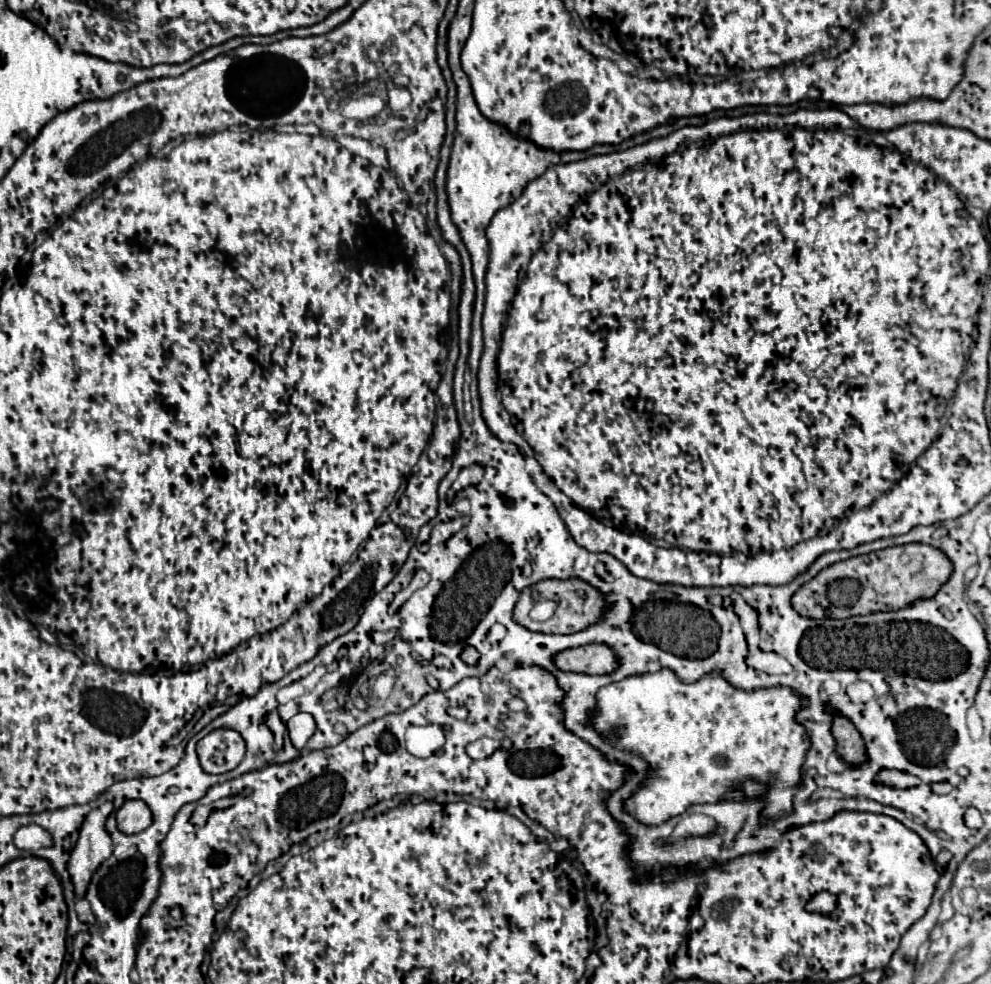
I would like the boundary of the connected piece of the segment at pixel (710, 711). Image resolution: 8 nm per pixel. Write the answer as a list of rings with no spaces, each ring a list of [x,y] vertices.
[[[662,668],[654,674],[636,674],[620,682],[608,684],[596,694],[596,714],[588,718],[588,724],[602,734],[618,750],[640,754],[648,762],[646,778],[638,784],[636,792],[624,800],[624,810],[632,814],[640,824],[660,826],[670,818],[684,814],[690,804],[716,804],[720,800],[746,802],[748,796],[742,790],[746,780],[756,780],[766,786],[766,792],[758,796],[764,802],[760,810],[760,822],[770,824],[784,814],[792,814],[794,794],[802,788],[802,764],[812,746],[808,730],[796,720],[796,714],[808,706],[794,688],[770,686],[740,690],[732,686],[718,670],[712,670],[704,678],[686,684],[674,670]]]

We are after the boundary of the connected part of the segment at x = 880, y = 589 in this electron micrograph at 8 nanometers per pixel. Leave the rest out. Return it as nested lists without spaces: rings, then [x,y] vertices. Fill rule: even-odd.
[[[890,546],[828,566],[794,594],[794,608],[806,618],[852,618],[892,612],[912,606],[916,600],[934,598],[940,586],[950,580],[952,572],[950,558],[934,546]]]

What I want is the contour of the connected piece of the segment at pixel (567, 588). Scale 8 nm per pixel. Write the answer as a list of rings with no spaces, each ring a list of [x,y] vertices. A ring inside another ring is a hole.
[[[570,578],[570,580],[542,580],[538,584],[532,584],[528,588],[522,590],[520,598],[518,598],[518,604],[514,608],[514,620],[532,630],[532,632],[550,632],[550,634],[574,634],[574,632],[580,632],[584,630],[586,626],[590,624],[596,624],[602,620],[602,614],[604,614],[604,598],[602,594],[590,586],[588,582],[584,580],[578,580],[578,578]],[[532,592],[540,592],[540,596],[544,600],[554,600],[558,606],[556,606],[556,614],[550,618],[550,620],[544,620],[544,622],[534,622],[528,614],[530,614],[530,608],[532,608],[532,598],[530,594]]]

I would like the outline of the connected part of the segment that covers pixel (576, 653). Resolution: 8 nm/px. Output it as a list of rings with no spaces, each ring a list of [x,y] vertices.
[[[586,644],[562,650],[554,656],[554,662],[562,672],[610,674],[618,668],[616,656],[606,644]]]

